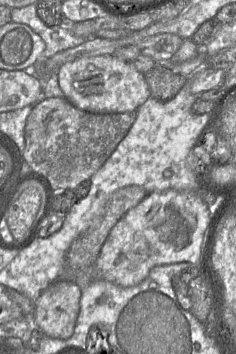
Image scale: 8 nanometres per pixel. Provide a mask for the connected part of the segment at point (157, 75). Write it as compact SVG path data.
M156 65L144 75L150 95L163 102L175 97L187 81L186 76L161 65Z

